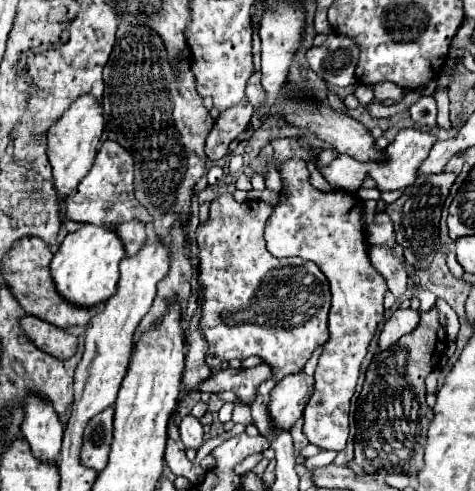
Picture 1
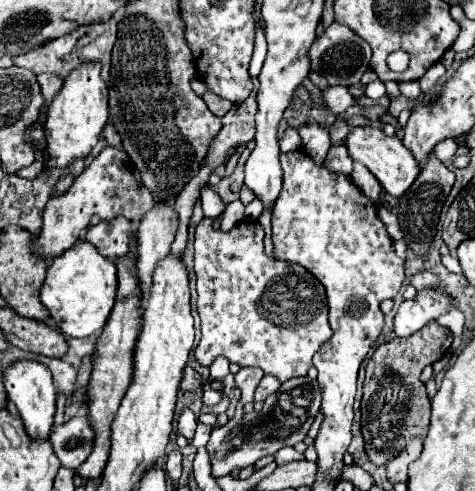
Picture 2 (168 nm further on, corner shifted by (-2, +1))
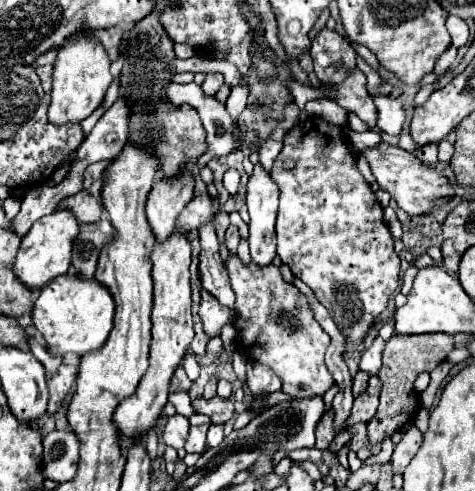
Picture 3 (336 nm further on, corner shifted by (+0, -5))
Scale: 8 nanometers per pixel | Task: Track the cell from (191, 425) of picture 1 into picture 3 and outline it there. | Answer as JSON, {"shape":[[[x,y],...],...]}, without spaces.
{"shape":[[[174,414],[172,418],[168,418],[164,430],[162,430],[162,440],[166,446],[172,446],[176,450],[180,450],[186,442],[186,436],[188,436],[188,428],[190,428],[190,422],[188,418],[180,416],[180,414]]]}

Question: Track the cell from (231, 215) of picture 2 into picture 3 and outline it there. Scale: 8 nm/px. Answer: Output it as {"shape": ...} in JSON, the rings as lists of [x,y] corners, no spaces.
{"shape":[[[230,226],[226,230],[226,248],[230,250],[230,254],[236,254],[236,248],[238,248],[238,242],[240,242],[240,236],[238,236],[238,228],[236,226]]]}

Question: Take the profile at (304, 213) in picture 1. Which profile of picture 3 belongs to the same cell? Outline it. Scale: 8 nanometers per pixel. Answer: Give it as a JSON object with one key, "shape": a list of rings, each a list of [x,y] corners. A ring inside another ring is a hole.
{"shape":[[[314,116],[292,126],[284,136],[284,148],[274,160],[270,176],[280,190],[280,210],[276,220],[278,258],[290,266],[294,276],[314,290],[316,298],[330,310],[336,326],[346,334],[346,348],[354,350],[372,328],[374,320],[386,310],[390,296],[398,288],[400,258],[394,252],[394,238],[384,222],[384,210],[376,200],[376,194],[370,190],[370,184],[356,168],[356,156],[350,150],[346,126]],[[286,158],[296,160],[296,168],[290,172],[282,168]]]}

